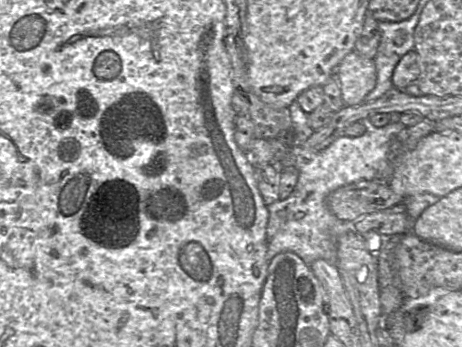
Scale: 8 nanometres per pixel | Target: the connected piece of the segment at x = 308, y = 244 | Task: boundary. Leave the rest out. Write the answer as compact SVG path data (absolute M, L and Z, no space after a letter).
M369 117L359 122L366 128L362 136L339 136L327 148L316 153L306 162L302 162L298 169L297 183L291 194L286 199L279 199L267 206L269 215L266 228L266 257L269 261L280 252L290 251L301 257L308 265L318 259L324 259L336 265L337 240L341 235L354 230L354 228L352 222L341 220L330 211L326 204L328 195L342 186L359 181L372 181L378 170L383 169L386 163L398 154L395 153L395 137L404 128L408 128L403 126L401 122L391 122L384 127L376 127L370 122Z

